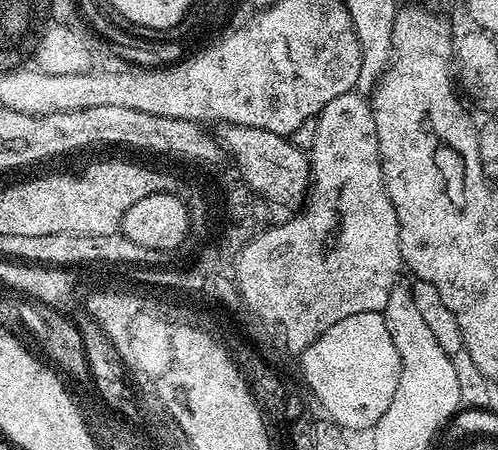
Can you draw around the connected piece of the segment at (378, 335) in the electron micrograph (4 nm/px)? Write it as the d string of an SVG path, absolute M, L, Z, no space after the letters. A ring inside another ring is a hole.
M376 311L352 314L351 317L333 323L324 334L305 348L298 363L307 389L327 417L354 434L358 434L360 430L371 431L384 416L393 395L396 394L402 369L400 354L392 340L384 315Z

